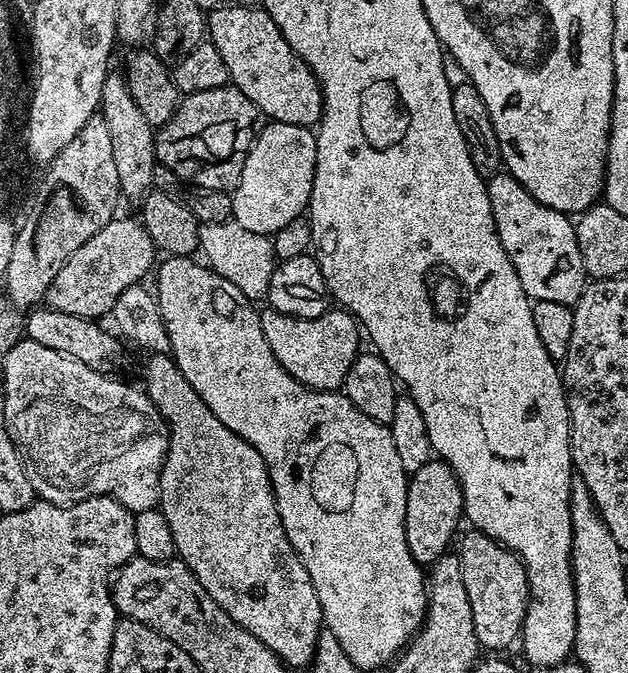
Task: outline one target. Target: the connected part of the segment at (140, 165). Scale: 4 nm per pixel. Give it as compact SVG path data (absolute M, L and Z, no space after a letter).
M109 74L104 80L100 95L99 115L102 117L110 146L114 150L114 166L120 171L120 182L125 189L151 185L152 167L158 163L154 129L146 122L142 110L134 102L128 89L128 81L123 75Z

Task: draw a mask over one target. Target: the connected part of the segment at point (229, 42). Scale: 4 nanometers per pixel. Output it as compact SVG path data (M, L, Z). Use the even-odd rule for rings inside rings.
M263 7L214 8L206 16L206 32L210 43L226 62L229 81L254 102L269 121L297 124L303 128L319 125L324 115L324 89L312 73L312 67L282 38L274 18Z

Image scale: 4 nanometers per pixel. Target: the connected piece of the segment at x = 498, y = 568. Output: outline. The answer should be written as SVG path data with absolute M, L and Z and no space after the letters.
M475 530L469 531L469 536L461 535L458 555L462 566L462 586L466 586L466 598L470 598L470 618L474 618L474 634L477 645L481 649L489 648L489 653L500 654L503 648L508 648L512 643L519 641L524 627L524 615L528 612L528 575L523 564L515 555L501 550L493 541L483 533Z

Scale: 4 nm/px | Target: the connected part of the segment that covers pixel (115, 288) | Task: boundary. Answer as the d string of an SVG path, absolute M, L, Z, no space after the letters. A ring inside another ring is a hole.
M114 218L102 226L90 242L82 242L82 246L70 254L66 266L53 277L50 304L55 311L85 318L107 317L120 291L131 284L141 283L145 279L143 276L153 271L158 249L150 234L139 219L120 219Z

